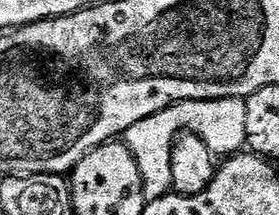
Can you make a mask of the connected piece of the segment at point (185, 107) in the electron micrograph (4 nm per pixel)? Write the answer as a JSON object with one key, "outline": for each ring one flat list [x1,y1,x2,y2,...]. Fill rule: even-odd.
{"outline":[[193,98,132,124,124,141,136,156,146,199,163,198,172,190,172,148,178,135,189,132,200,136,216,156,229,156,247,149,248,108,244,98]]}

